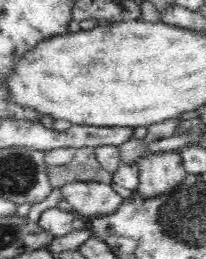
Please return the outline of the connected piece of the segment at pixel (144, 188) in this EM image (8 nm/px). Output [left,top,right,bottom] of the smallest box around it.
[136,150,187,198]

